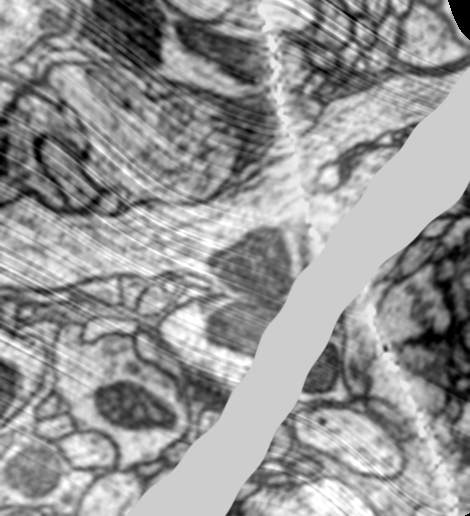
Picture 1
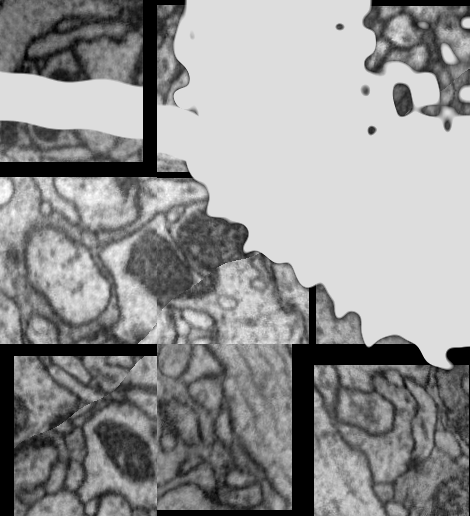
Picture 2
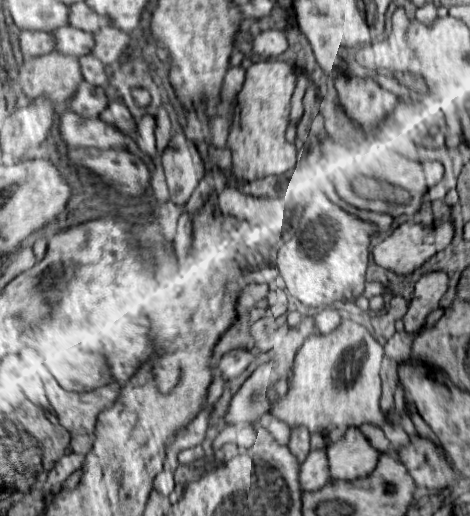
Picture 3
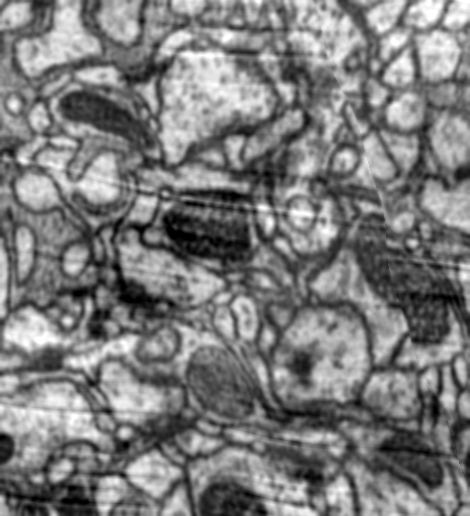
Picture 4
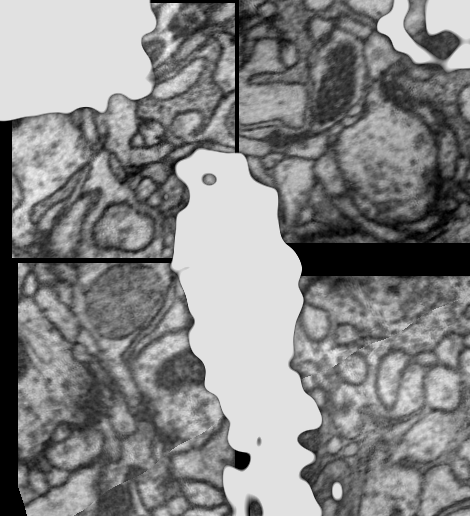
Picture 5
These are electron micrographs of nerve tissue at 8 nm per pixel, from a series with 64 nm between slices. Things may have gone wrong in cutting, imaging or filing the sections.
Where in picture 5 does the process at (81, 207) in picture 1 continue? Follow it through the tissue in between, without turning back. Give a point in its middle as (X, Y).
(200, 492)

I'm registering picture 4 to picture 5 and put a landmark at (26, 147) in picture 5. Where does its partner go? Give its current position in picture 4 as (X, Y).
(40, 434)

